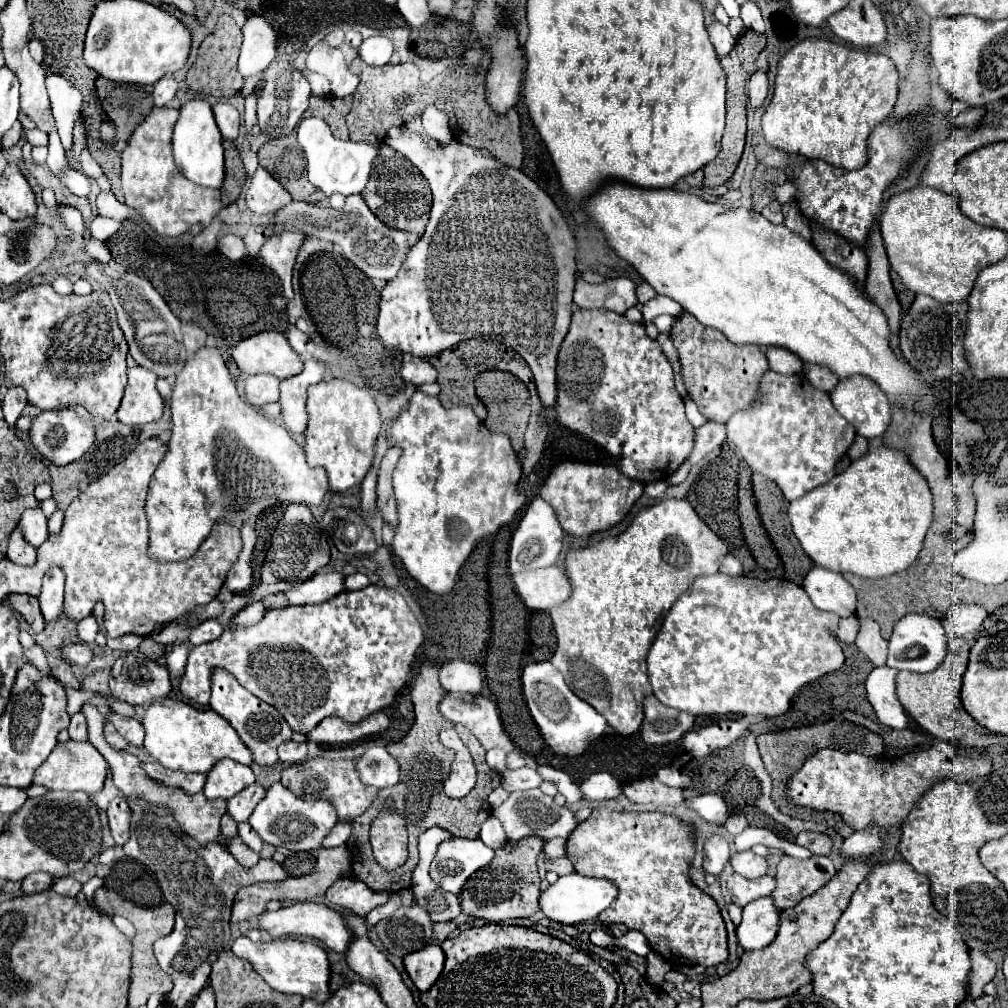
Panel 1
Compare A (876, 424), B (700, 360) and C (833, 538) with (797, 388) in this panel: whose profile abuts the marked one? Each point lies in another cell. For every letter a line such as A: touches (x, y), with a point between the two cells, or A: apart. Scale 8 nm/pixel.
A: touches (841, 414)
B: touches (758, 400)
C: touches (814, 488)

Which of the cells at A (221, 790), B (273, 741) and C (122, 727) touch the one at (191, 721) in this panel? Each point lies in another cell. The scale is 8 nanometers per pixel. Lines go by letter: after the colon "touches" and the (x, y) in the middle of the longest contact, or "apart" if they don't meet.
A: touches (229, 758)
B: touches (235, 732)
C: touches (144, 732)

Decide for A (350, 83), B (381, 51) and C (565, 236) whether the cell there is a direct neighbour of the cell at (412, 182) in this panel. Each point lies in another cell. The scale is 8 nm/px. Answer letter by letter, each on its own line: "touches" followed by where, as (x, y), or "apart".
A: apart
B: apart
C: touches (423, 178)

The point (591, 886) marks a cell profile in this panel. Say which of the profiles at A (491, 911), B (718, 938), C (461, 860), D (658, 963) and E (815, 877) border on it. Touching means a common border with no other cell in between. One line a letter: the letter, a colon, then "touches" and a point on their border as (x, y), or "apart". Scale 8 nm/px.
A: touches (538, 900)
B: touches (603, 878)
C: apart
D: apart
E: apart

